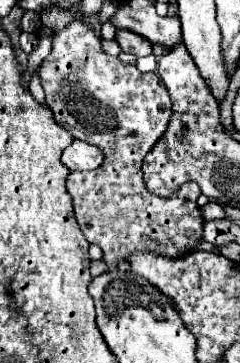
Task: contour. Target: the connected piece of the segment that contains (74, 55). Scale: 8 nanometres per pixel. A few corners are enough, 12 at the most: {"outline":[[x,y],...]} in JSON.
{"outline":[[81,19],[41,63],[45,103],[105,161],[67,191],[107,271],[203,241],[201,189],[163,199],[143,157],[173,109]]}

